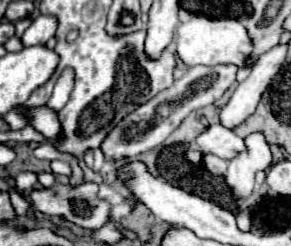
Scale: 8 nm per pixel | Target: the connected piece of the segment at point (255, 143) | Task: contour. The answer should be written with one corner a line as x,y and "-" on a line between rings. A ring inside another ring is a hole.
250,133
244,137
246,149
230,161
226,171
226,183
232,187
238,199
246,199
254,189
254,175
260,169
268,169
272,165
272,153
262,137
262,133

